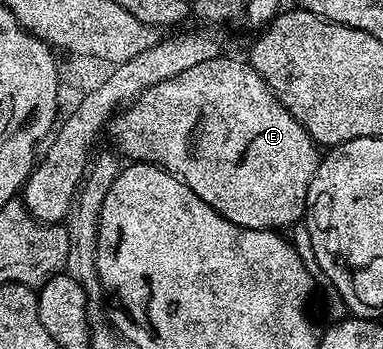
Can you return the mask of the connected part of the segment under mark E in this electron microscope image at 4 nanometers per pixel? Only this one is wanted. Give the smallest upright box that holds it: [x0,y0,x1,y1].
[108,58,320,231]

